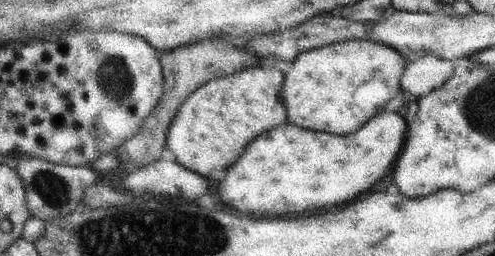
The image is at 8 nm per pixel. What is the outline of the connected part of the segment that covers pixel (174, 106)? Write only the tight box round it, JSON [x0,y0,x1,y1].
[116,40,263,173]

